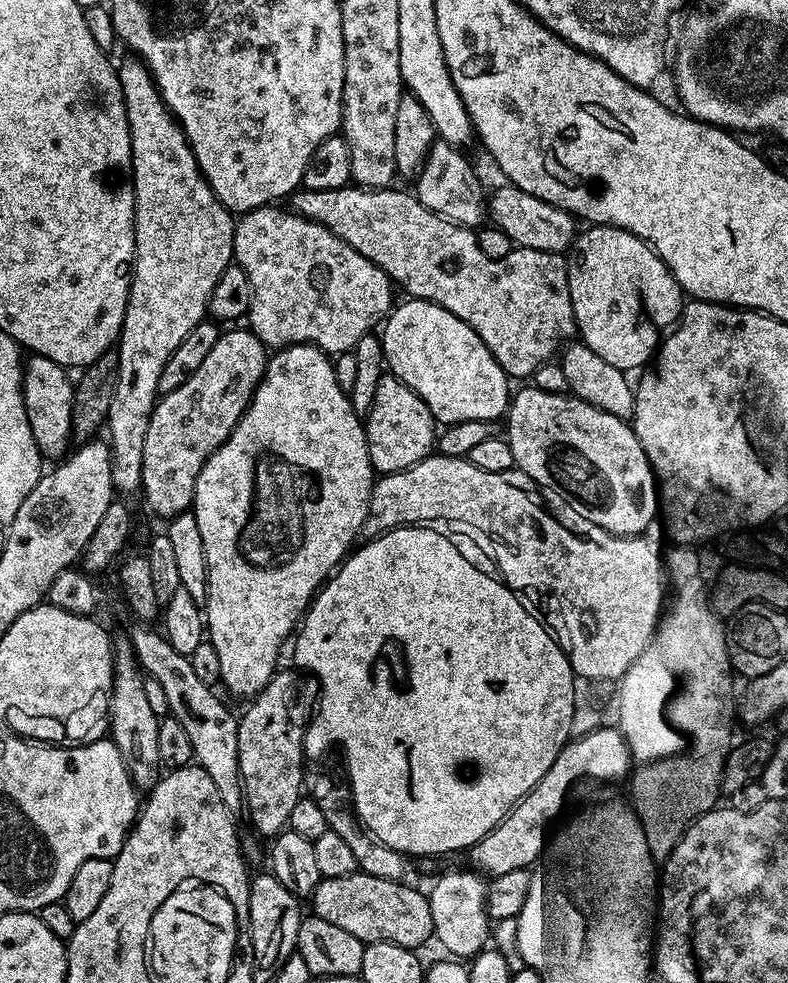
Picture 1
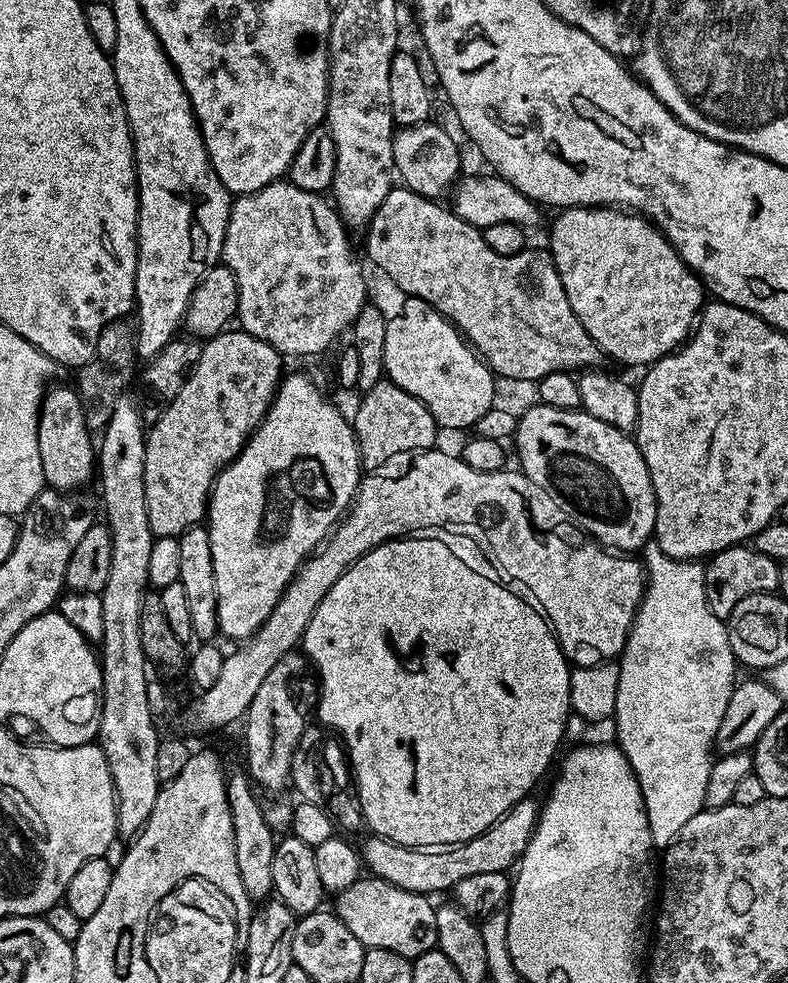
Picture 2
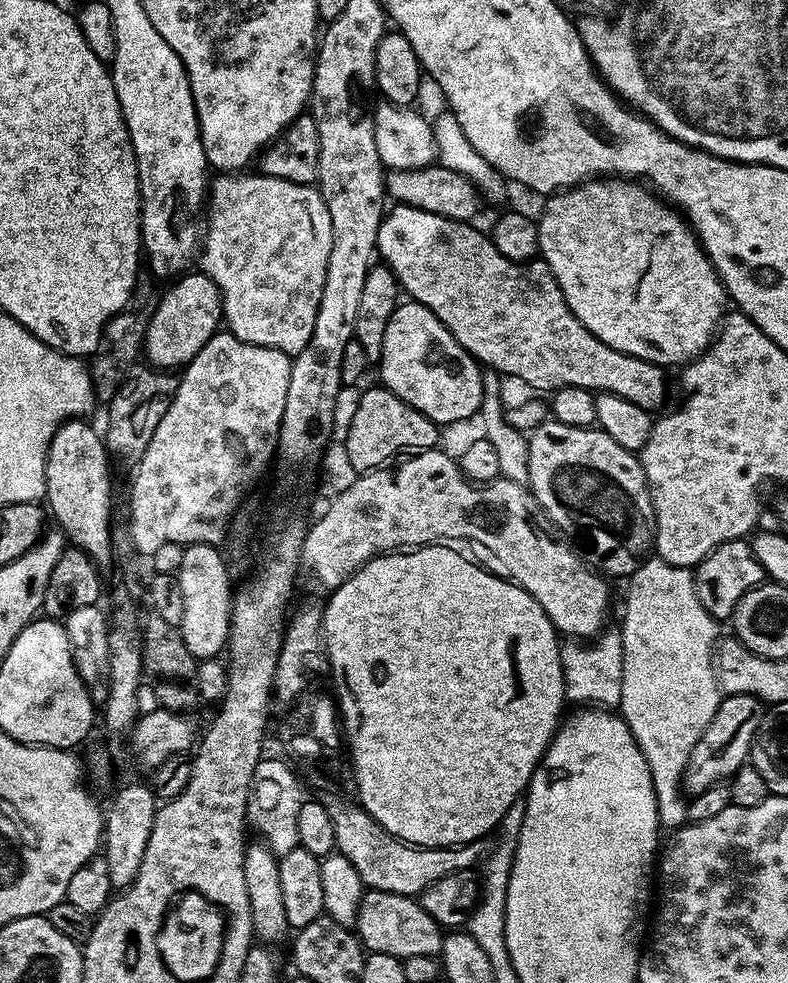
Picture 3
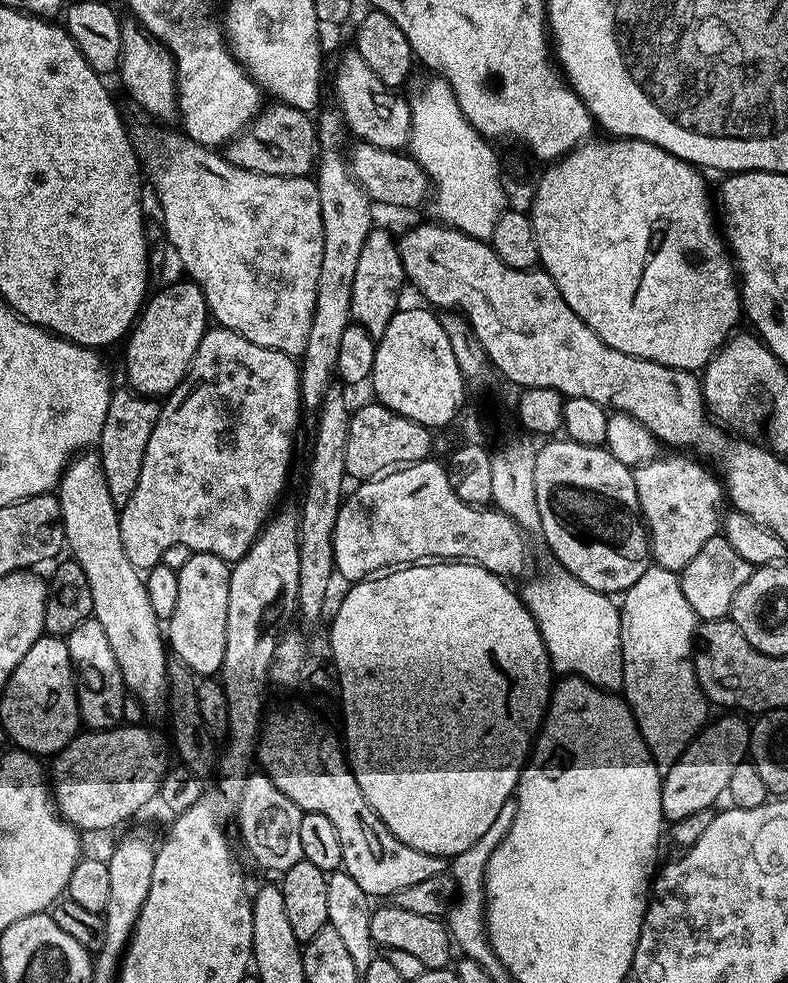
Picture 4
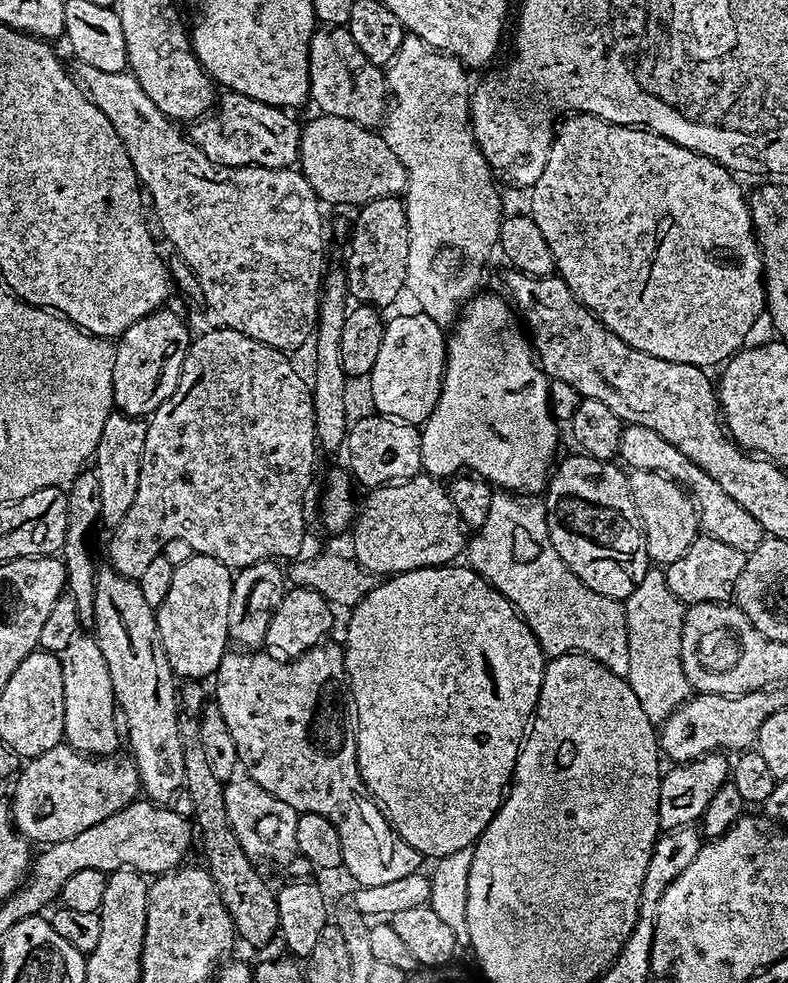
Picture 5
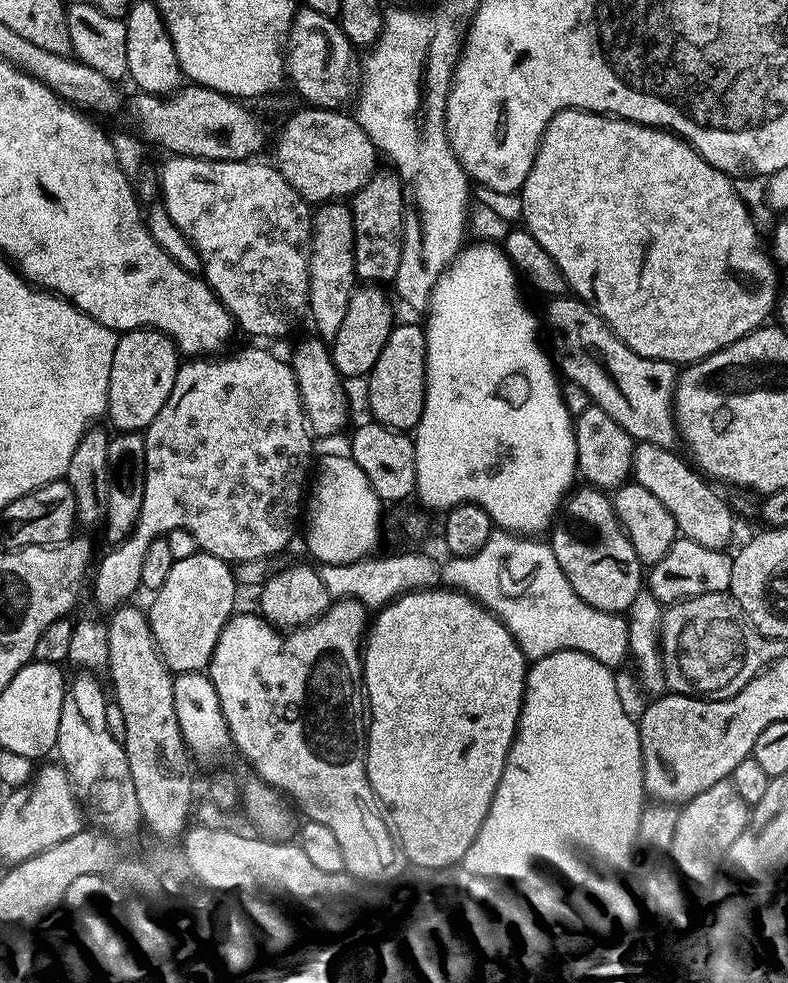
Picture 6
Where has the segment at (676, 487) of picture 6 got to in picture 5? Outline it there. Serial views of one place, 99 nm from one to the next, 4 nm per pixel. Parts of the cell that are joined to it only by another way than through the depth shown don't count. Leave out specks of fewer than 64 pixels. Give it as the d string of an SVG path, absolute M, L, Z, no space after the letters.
M629 424L623 429L618 456L625 460L623 463L629 469L657 472L679 484L696 505L698 528L703 535L718 538L718 542L726 542L726 546L734 546L734 550L745 554L755 550L766 538L763 526L750 514L746 514L746 510L742 510L742 506L738 506L738 502L734 502L734 498L730 498L730 494L726 494L726 490L722 490L722 486L718 486L718 482L714 482L714 478L710 478L706 470L702 470L702 466L690 462L690 458L686 458L686 454L682 454L678 446L670 446L670 442L662 438L662 434L646 430L646 426Z

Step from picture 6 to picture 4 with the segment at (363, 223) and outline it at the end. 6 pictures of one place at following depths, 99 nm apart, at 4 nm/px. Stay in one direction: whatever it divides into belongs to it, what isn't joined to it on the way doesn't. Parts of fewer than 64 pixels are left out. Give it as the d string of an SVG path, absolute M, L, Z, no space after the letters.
M380 226L373 227L366 243L362 245L358 266L354 269L354 284L350 290L351 319L361 324L373 338L379 338L386 326L390 326L390 318L394 318L394 314L401 307L400 291L403 288L406 288L406 277L397 237L392 237Z

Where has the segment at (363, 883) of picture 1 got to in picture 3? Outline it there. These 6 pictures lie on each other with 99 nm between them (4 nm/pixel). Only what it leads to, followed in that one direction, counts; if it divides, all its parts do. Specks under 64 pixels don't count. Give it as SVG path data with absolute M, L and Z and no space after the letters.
M375 890L365 891L358 906L354 931L368 952L398 956L401 961L415 956L439 957L445 937L440 924L422 910L419 899Z

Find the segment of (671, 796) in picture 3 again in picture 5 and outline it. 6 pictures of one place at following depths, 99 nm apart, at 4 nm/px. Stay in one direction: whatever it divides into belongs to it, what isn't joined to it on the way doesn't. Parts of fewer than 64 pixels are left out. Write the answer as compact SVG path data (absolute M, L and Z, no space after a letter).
M650 570L641 578L634 594L623 601L623 606L630 646L630 670L626 679L646 718L653 726L659 726L690 696L690 685L680 661L685 605L670 594L663 571Z

